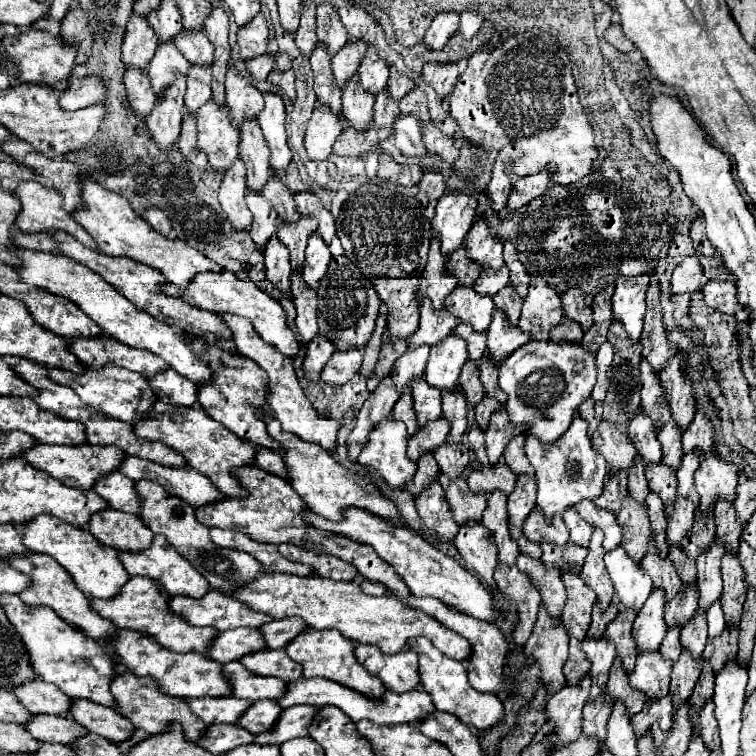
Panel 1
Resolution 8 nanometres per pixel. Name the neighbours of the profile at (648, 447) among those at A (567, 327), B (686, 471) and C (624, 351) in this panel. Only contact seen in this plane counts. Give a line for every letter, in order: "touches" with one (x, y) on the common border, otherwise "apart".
A: apart
B: apart
C: touches (634, 415)

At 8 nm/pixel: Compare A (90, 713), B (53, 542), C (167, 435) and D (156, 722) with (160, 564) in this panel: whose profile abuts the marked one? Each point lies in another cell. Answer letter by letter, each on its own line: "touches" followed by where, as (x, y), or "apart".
A: apart
B: touches (123, 565)
C: apart
D: apart

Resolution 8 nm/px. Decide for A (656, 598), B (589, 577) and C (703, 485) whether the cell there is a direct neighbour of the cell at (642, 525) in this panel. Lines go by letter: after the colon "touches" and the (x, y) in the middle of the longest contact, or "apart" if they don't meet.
A: apart
B: apart
C: apart

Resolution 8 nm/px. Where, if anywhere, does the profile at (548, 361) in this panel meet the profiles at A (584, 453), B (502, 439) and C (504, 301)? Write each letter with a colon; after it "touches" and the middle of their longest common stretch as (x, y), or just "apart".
A: touches (558, 437)
B: touches (510, 419)
C: apart

